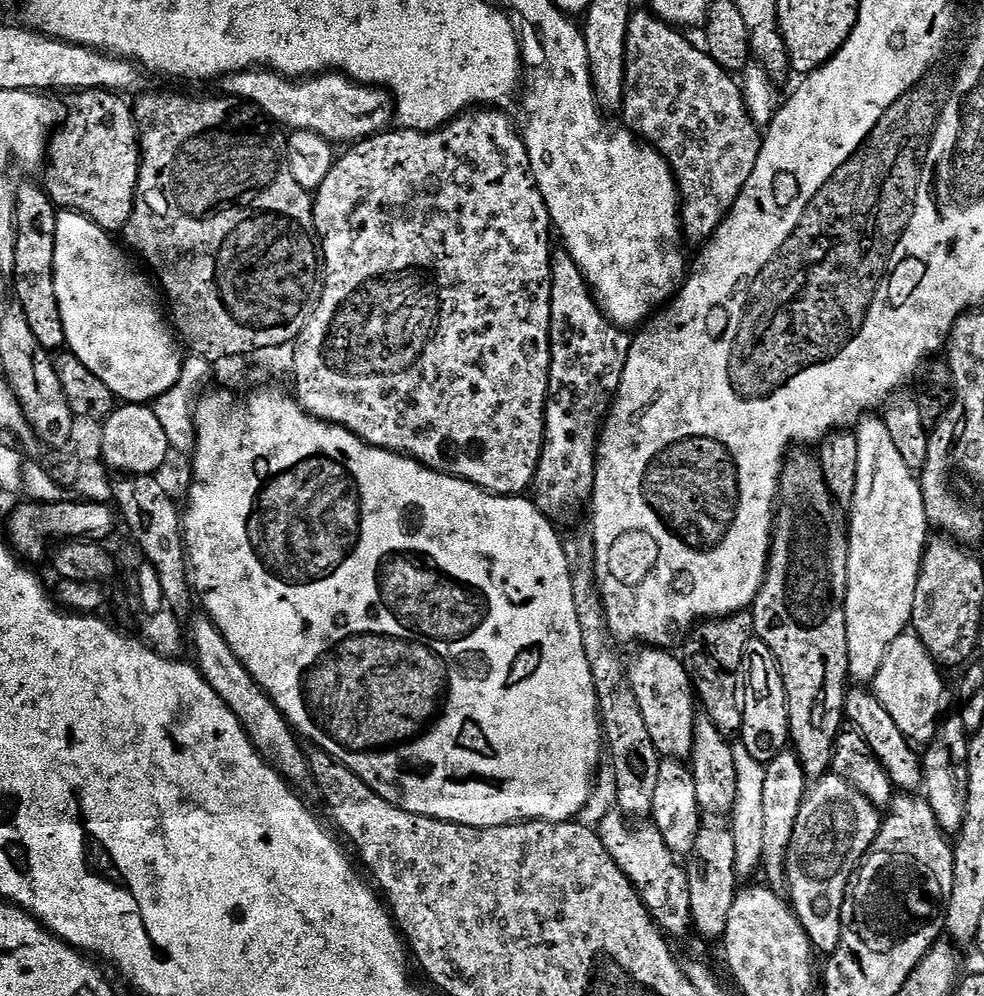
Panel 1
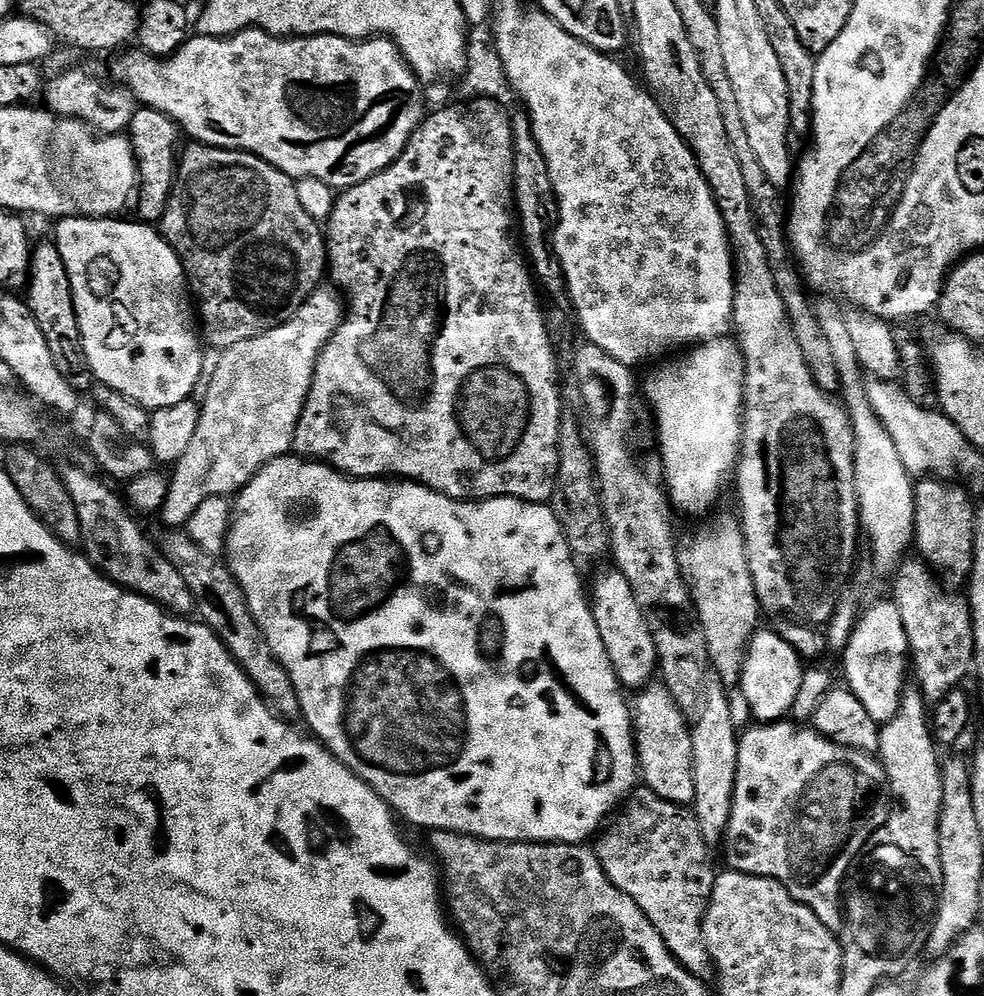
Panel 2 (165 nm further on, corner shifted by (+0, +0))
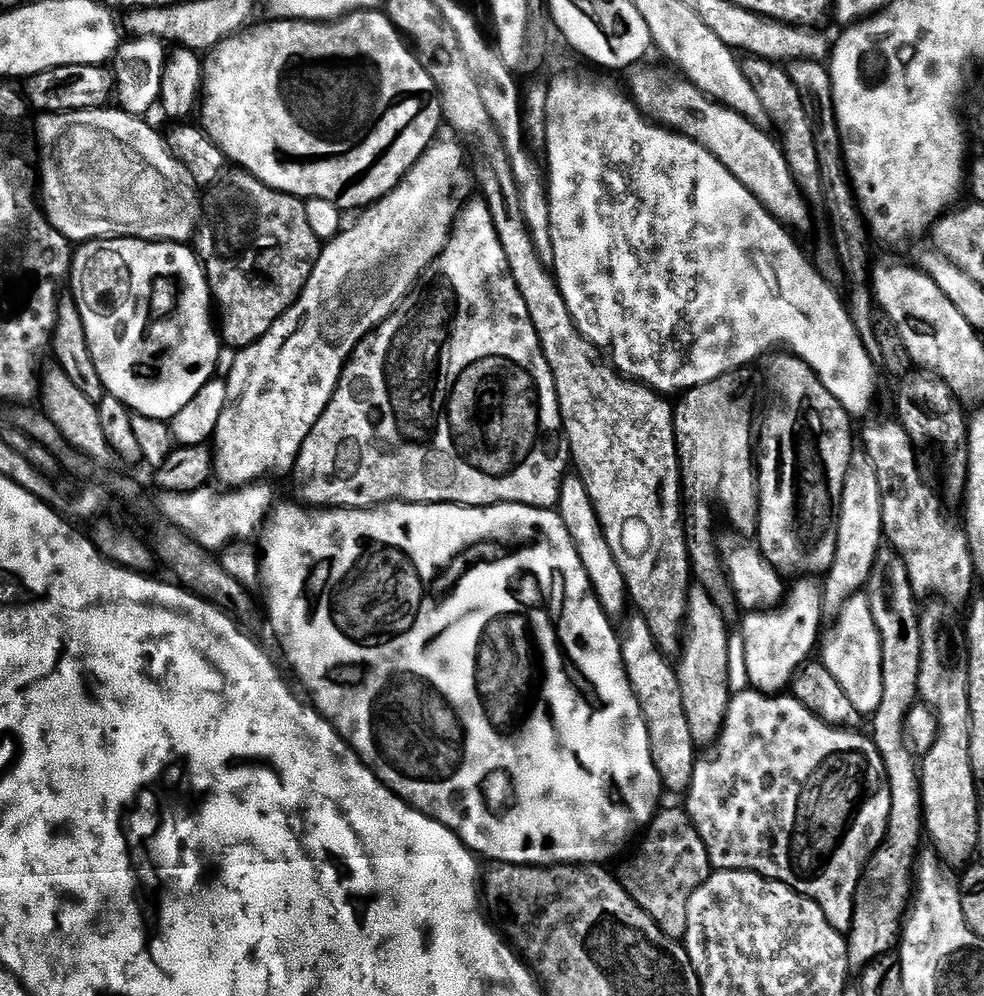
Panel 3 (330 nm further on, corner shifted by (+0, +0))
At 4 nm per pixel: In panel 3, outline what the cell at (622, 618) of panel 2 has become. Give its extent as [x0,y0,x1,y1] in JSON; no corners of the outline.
[558,475,630,618]

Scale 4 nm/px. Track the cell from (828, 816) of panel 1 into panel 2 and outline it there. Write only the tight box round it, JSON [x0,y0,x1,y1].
[723,722,894,934]

